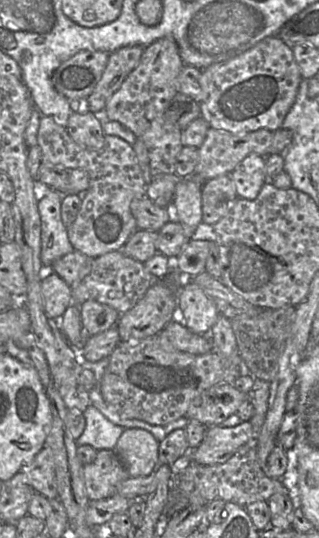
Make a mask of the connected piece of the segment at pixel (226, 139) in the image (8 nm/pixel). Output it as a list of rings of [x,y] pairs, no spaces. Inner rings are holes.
[[[209,128],[206,138],[198,148],[199,159],[194,174],[199,180],[207,181],[230,174],[248,155],[269,155],[274,132],[259,129],[252,132],[233,134]]]

